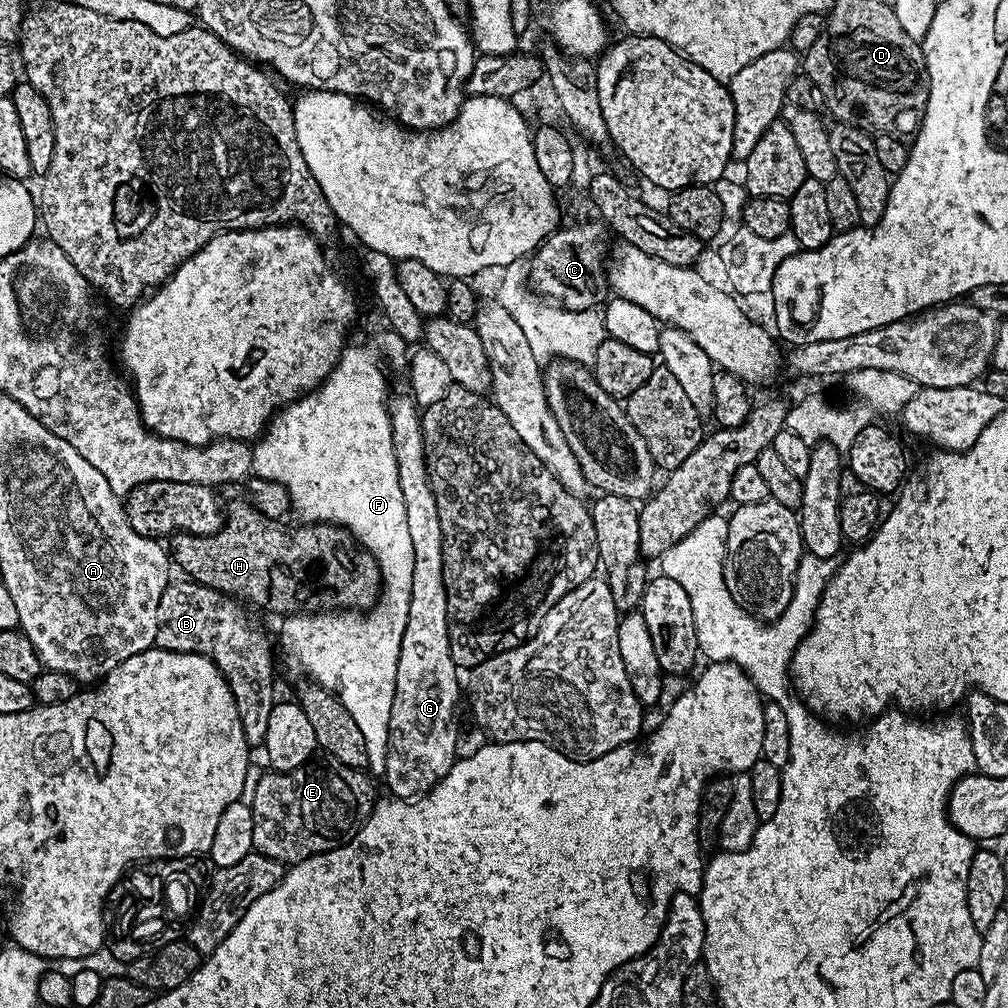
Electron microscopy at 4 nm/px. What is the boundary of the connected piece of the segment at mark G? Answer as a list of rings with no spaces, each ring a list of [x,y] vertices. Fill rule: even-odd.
[[[404,390],[388,401],[390,426],[388,431],[394,442],[394,462],[398,470],[398,486],[402,490],[402,502],[406,502],[406,524],[410,526],[410,540],[414,542],[414,577],[410,594],[410,607],[402,646],[399,647],[398,671],[395,679],[394,703],[387,722],[386,766],[383,781],[395,799],[415,799],[425,795],[452,769],[458,753],[458,728],[454,722],[456,704],[462,698],[462,682],[449,644],[449,603],[446,602],[444,567],[442,566],[442,522],[438,518],[438,502],[430,482],[426,466],[426,450],[422,438],[422,415],[415,396]]]

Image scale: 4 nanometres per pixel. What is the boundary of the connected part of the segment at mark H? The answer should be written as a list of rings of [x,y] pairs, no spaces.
[[[241,498],[241,500],[227,501],[226,515],[224,517],[224,525],[214,534],[209,536],[195,536],[189,532],[174,532],[170,537],[170,560],[173,565],[176,564],[181,568],[183,575],[189,580],[196,581],[197,584],[205,584],[208,588],[213,588],[224,595],[233,598],[239,598],[241,601],[247,602],[249,605],[257,604],[260,608],[265,608],[268,612],[284,612],[283,614],[296,614],[301,610],[307,609],[308,612],[318,612],[321,610],[367,610],[380,599],[380,589],[382,581],[380,578],[380,567],[374,557],[369,552],[361,549],[356,543],[351,532],[347,532],[345,528],[338,524],[330,524],[327,522],[304,522],[299,526],[301,528],[283,528],[285,525],[279,520],[271,520],[266,518],[266,514],[262,514],[251,500]]]

